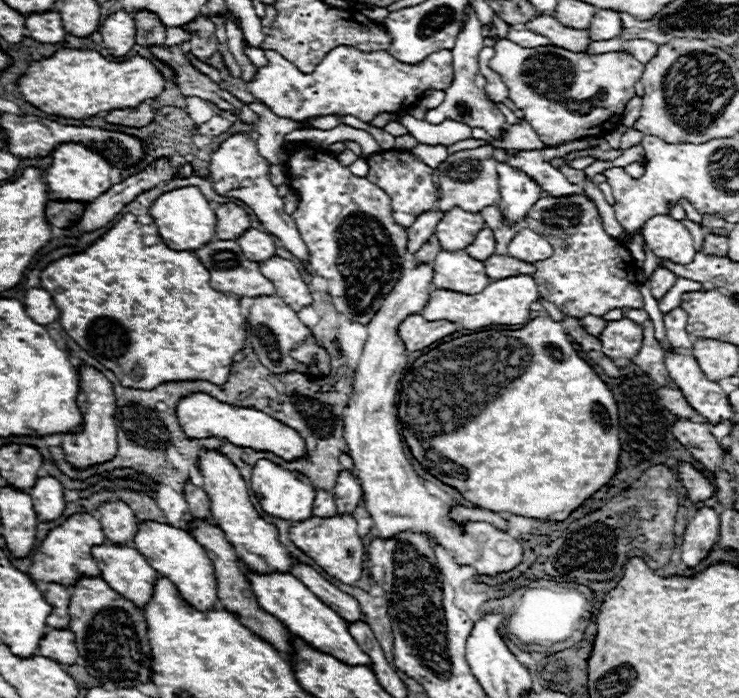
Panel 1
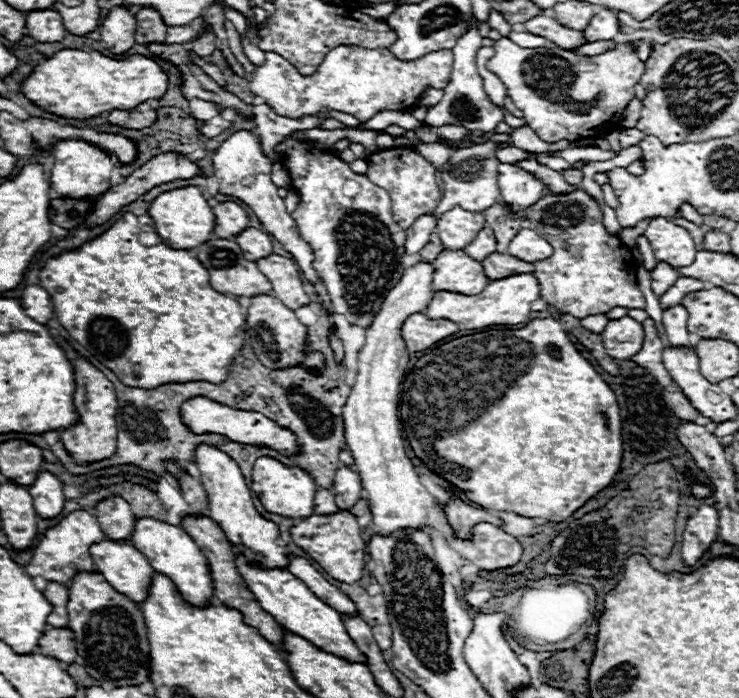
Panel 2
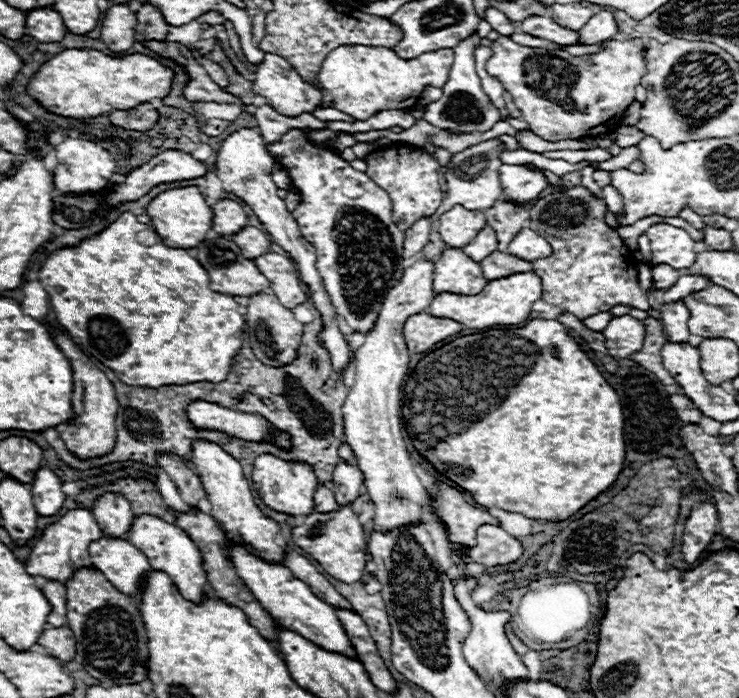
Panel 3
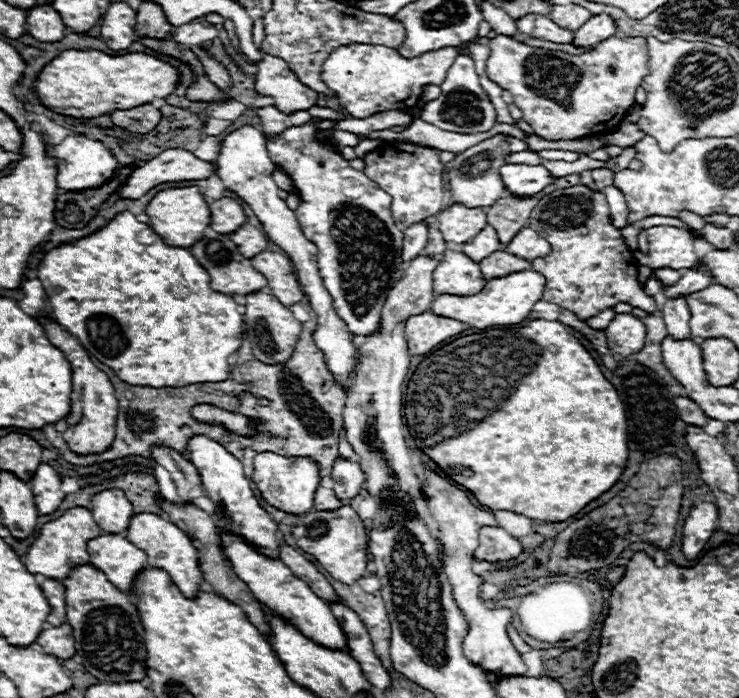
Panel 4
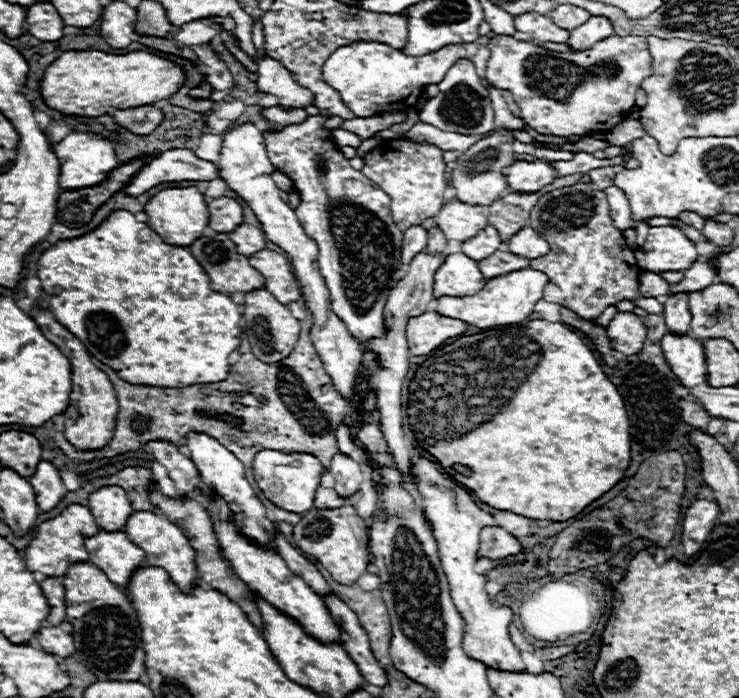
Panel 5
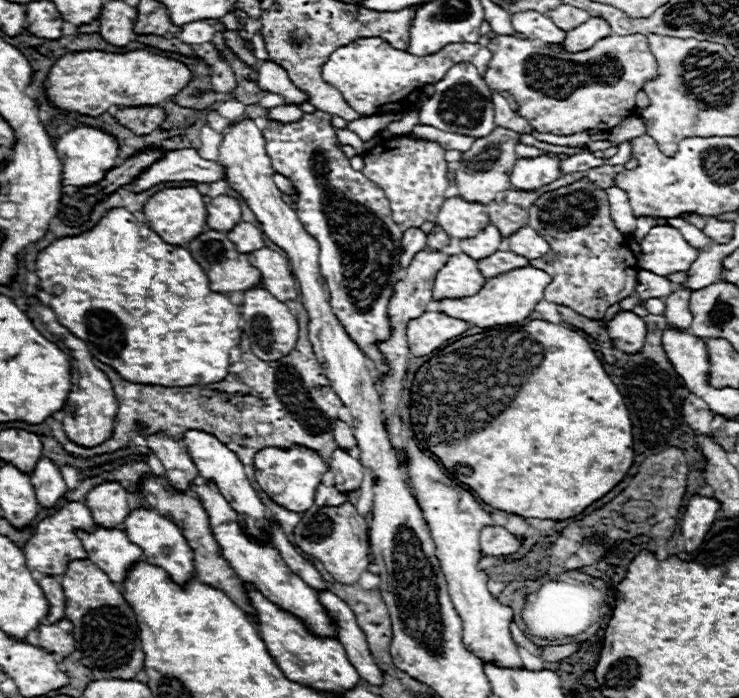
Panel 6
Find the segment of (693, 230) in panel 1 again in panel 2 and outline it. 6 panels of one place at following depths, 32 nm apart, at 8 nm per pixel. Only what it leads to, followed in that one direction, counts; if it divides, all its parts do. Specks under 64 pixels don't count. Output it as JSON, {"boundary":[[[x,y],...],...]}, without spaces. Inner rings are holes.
{"boundary":[[[669,218],[669,220],[688,230],[696,245],[699,245],[703,242],[706,232],[710,230],[710,228],[705,225],[697,226],[694,223],[685,220],[684,218]]]}

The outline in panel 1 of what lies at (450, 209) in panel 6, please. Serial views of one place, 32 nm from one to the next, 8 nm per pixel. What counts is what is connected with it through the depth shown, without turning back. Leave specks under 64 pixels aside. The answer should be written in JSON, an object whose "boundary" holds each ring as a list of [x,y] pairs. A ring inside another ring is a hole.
{"boundary":[[[452,208],[444,212],[442,220],[436,226],[436,236],[442,244],[442,250],[464,250],[472,244],[474,236],[484,228],[482,216],[476,212],[466,212],[462,208]]]}

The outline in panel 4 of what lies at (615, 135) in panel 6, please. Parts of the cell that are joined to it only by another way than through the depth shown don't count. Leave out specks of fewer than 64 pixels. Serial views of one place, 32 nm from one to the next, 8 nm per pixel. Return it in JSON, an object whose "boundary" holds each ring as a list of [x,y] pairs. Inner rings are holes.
{"boundary":[[[622,122],[618,124],[618,128],[614,128],[612,132],[608,132],[604,138],[620,148],[628,148],[632,146],[636,140],[640,140],[644,136],[644,132],[638,128],[636,122]]]}

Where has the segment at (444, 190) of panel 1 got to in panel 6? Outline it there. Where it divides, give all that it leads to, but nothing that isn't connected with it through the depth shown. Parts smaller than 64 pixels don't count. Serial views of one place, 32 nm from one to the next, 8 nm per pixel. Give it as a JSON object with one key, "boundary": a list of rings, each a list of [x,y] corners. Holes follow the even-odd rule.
{"boundary":[[[498,126],[490,136],[478,138],[472,148],[462,154],[462,160],[456,164],[456,184],[460,188],[460,196],[464,200],[480,200],[490,202],[496,198],[498,192],[508,190],[510,184],[510,170],[518,160],[516,144],[520,144],[520,134],[508,128]]]}

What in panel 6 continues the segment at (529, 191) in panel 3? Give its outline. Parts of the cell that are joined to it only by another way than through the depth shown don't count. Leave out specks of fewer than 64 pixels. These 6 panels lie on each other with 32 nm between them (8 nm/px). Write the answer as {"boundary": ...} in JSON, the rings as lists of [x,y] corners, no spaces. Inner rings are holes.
{"boundary":[[[536,156],[536,158],[518,158],[510,176],[510,182],[514,188],[522,190],[534,190],[544,184],[554,182],[560,178],[560,158],[556,156]]]}

